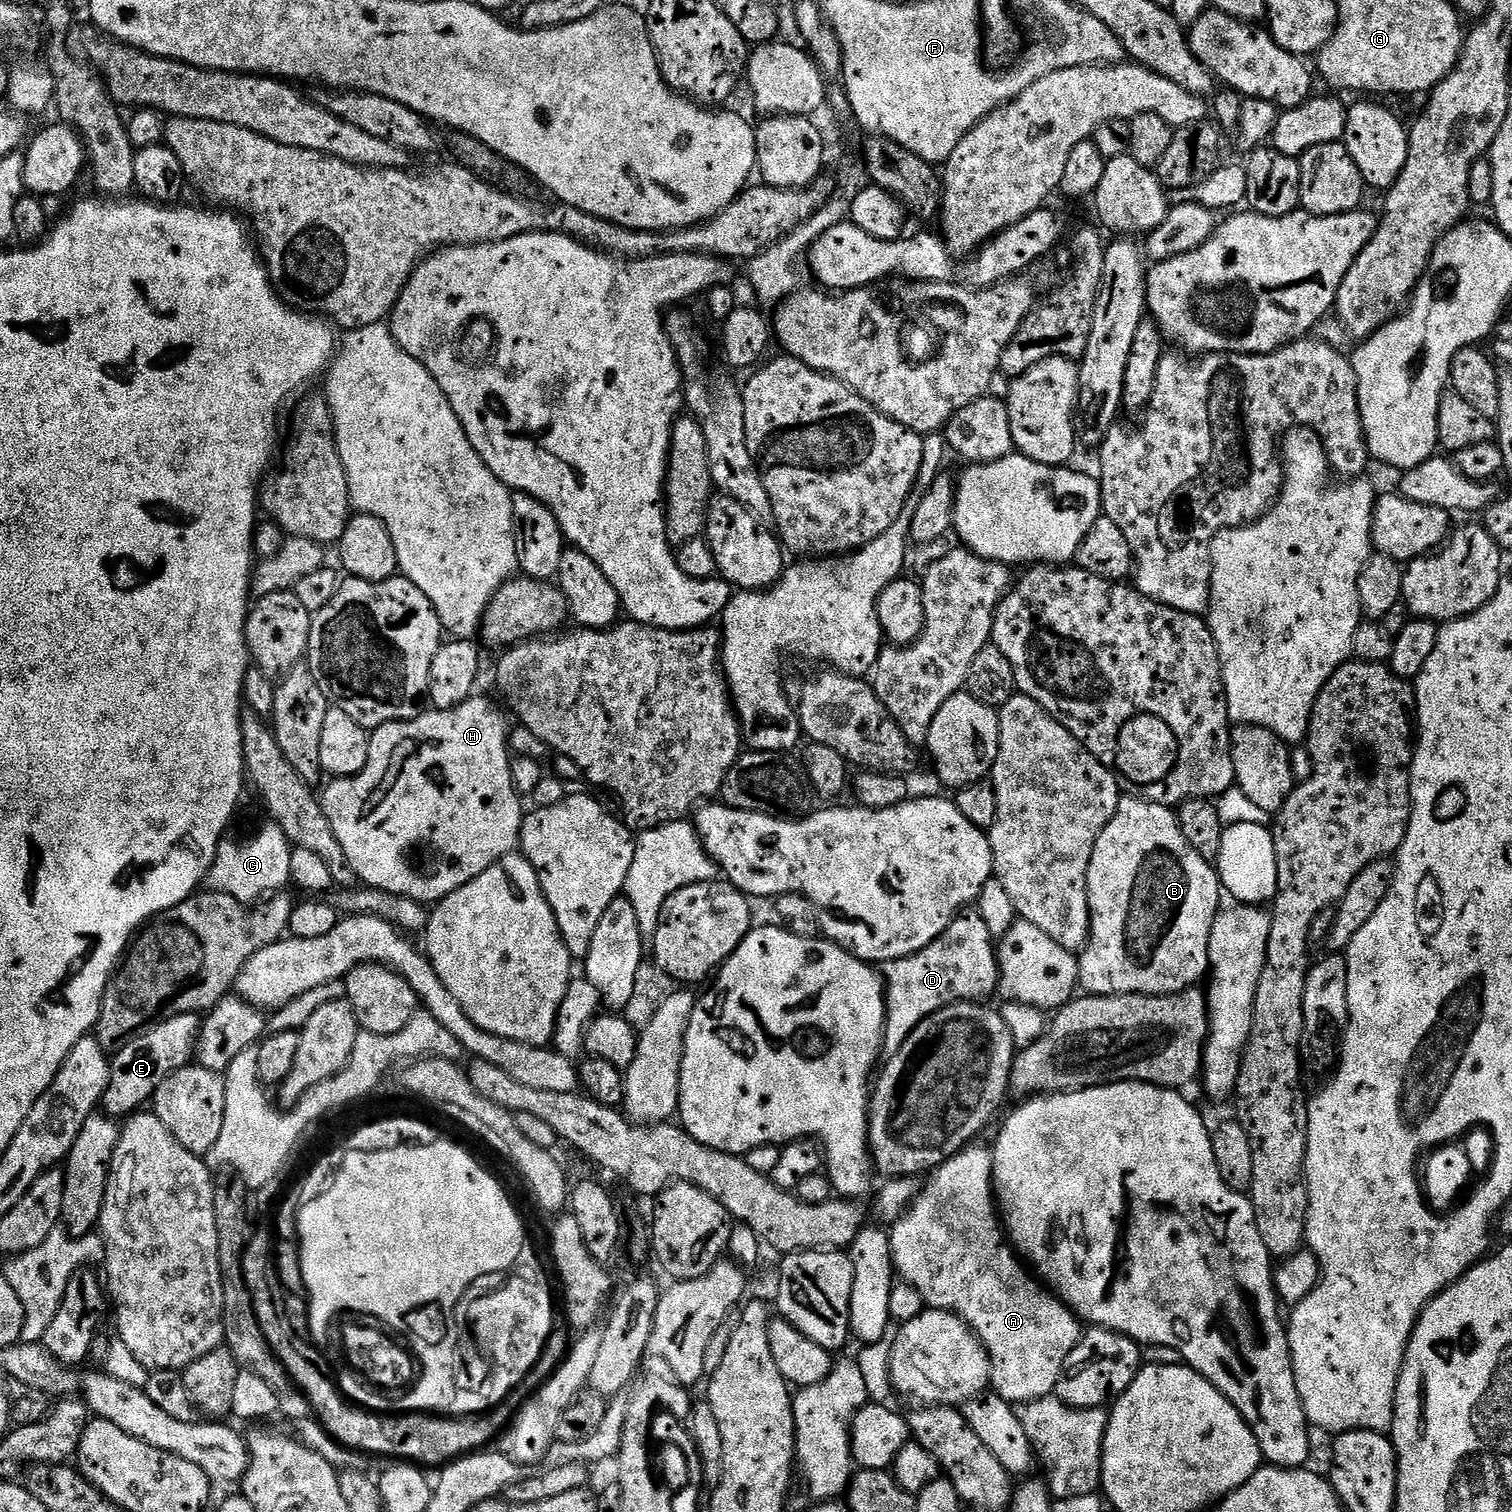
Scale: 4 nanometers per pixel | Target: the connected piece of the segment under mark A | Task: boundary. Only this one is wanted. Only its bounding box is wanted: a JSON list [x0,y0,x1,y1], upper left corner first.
[890,1146,1082,1405]

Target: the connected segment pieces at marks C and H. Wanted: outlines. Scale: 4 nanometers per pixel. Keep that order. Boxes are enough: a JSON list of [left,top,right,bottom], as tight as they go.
[[207,822,293,906],[322,694,526,906]]

